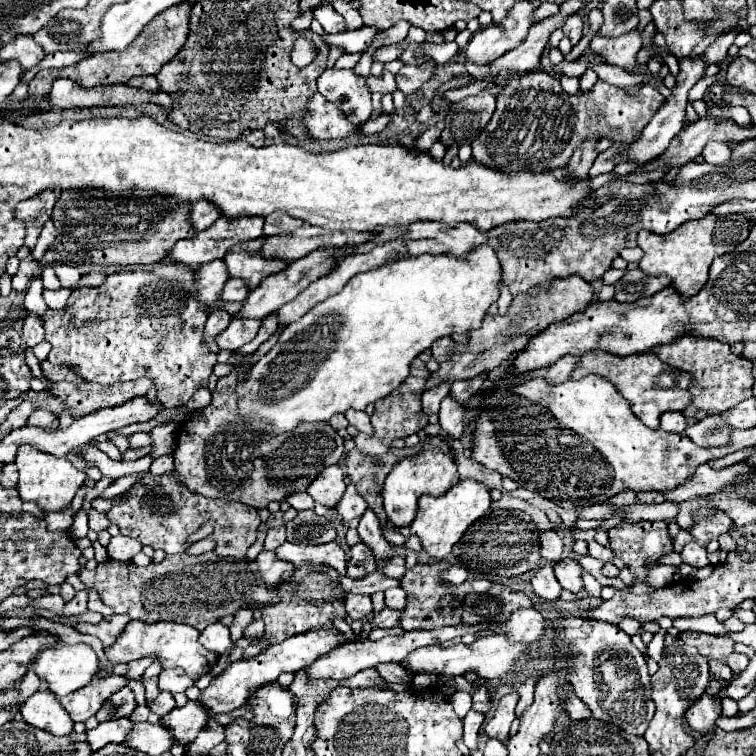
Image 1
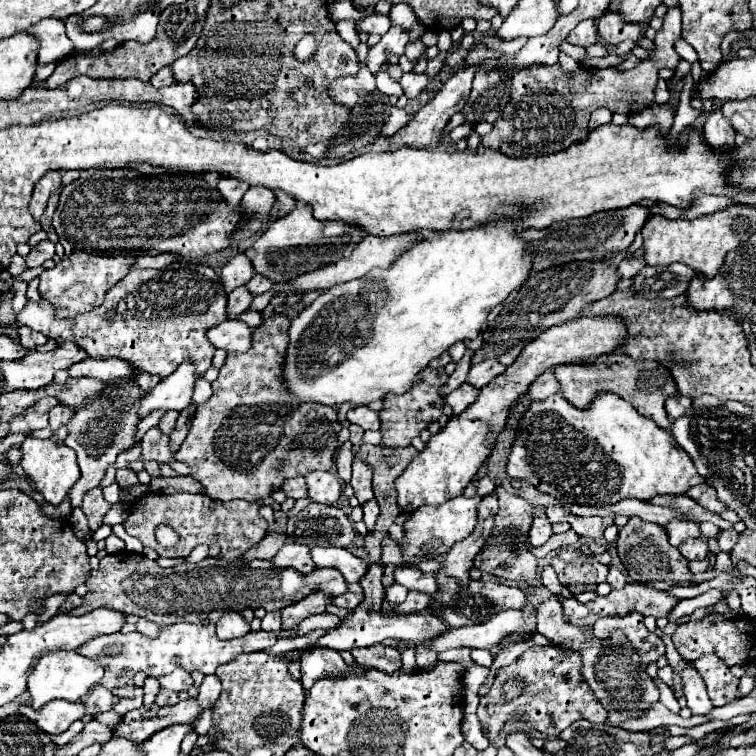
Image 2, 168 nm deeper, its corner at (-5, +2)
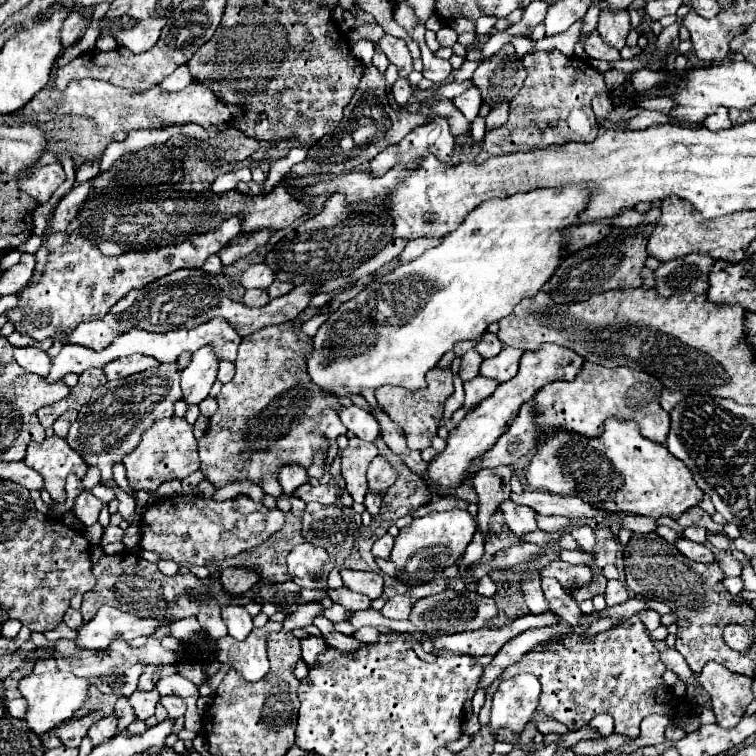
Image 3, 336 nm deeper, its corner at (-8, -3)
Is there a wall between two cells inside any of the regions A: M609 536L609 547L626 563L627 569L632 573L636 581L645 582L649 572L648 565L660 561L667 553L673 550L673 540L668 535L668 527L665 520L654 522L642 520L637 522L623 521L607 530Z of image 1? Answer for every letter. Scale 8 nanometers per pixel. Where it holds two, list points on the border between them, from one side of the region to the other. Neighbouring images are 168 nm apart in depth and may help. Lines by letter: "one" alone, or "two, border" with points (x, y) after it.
A: one

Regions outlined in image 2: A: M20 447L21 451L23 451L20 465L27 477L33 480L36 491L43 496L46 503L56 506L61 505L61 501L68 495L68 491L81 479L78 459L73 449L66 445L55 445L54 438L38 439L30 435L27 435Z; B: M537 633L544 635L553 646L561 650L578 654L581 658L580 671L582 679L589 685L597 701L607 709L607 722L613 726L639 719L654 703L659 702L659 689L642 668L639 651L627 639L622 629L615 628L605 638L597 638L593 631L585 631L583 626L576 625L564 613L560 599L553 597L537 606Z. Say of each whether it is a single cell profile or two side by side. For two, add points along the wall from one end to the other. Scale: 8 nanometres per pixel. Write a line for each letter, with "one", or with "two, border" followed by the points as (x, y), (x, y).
A: one
B: one

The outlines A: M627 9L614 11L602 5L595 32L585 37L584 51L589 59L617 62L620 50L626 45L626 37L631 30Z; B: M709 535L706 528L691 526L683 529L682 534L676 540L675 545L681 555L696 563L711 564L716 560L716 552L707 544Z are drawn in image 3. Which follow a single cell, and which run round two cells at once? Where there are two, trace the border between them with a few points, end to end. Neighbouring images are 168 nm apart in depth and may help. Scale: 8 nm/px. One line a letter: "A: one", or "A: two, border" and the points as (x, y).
A: two, border (595, 31), (605, 43), (613, 46), (618, 51)
B: two, border (681, 536), (697, 543), (706, 543)

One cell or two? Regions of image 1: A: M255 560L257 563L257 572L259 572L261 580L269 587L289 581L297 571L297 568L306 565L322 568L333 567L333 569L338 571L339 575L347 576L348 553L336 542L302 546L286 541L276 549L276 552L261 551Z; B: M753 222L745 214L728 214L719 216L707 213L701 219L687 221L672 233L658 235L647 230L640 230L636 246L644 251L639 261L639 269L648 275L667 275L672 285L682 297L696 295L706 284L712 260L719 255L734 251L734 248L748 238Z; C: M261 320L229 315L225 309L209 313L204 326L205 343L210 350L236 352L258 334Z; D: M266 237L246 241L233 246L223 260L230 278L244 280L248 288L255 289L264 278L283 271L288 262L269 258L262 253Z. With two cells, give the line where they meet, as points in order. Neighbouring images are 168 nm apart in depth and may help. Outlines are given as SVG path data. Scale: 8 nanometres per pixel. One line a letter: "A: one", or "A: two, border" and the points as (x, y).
A: two, border (276, 552), (275, 554), (279, 558), (288, 560), (297, 567)
B: one
C: two, border (232, 316), (224, 330), (214, 339), (215, 344), (220, 349)
D: one

